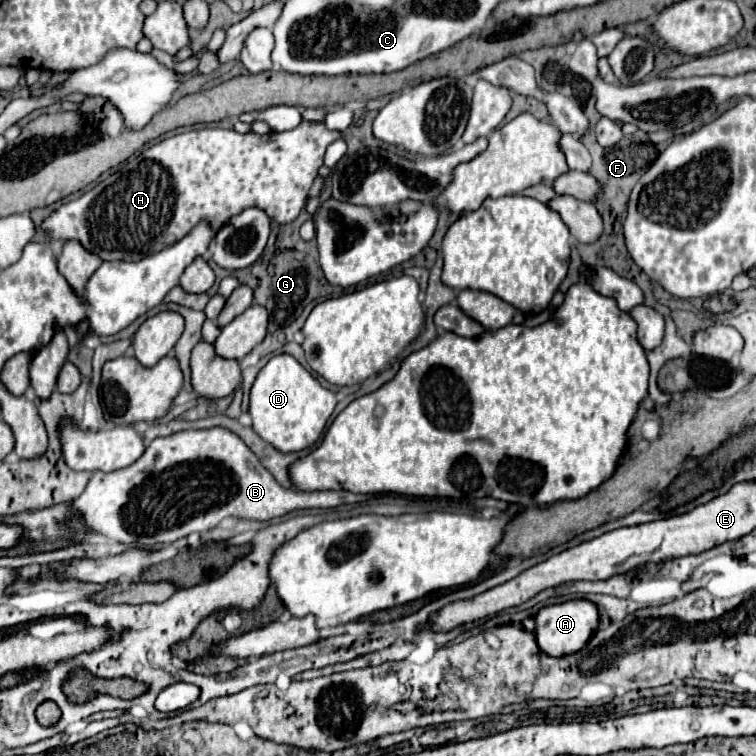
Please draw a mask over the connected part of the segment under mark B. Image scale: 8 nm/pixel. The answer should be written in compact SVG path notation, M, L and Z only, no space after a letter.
M227 428L209 430L183 430L165 438L155 438L145 454L131 464L115 472L93 472L85 492L75 500L73 508L79 510L93 532L101 532L115 542L155 546L161 542L175 542L191 532L207 532L215 528L223 518L251 518L271 520L299 508L333 508L339 504L355 504L367 500L365 494L353 494L347 490L325 490L325 492L301 492L289 490L275 482L267 468L261 466L251 448Z

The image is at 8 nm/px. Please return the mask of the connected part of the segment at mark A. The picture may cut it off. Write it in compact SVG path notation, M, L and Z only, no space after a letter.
M581 598L581 600L569 600L569 602L545 606L539 610L535 620L537 620L535 636L539 648L549 656L567 656L581 650L587 644L587 640L593 636L599 622L599 610L593 602Z

